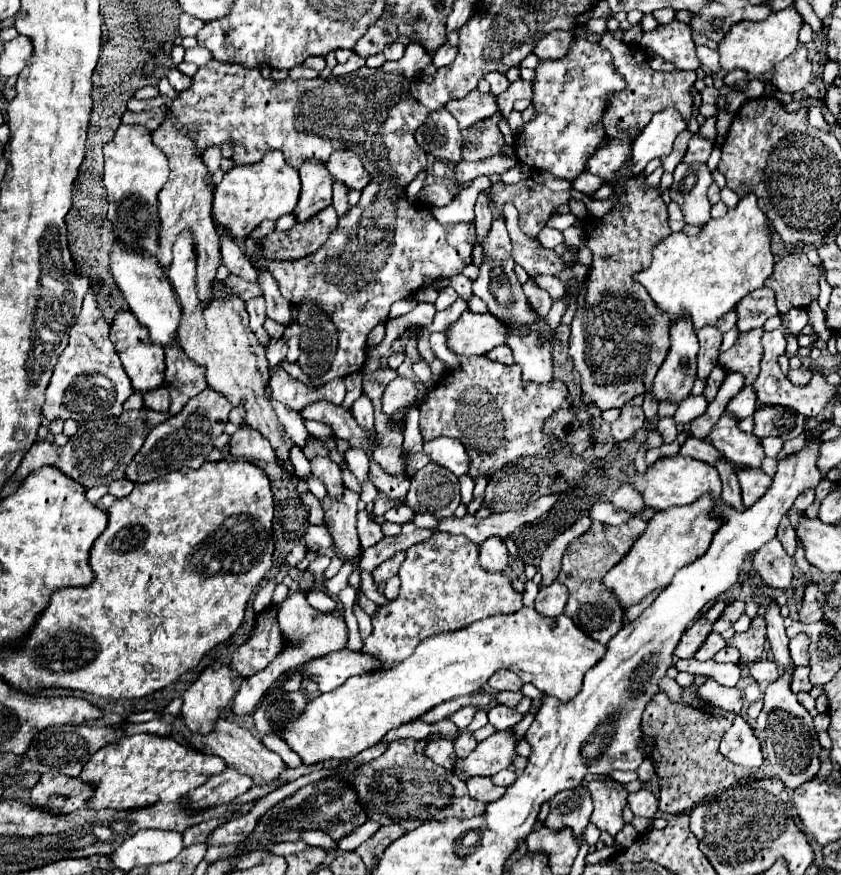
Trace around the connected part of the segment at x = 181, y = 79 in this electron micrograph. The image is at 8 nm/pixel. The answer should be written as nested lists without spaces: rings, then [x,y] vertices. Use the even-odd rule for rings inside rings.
[[[172,68],[170,72],[168,72],[168,80],[170,80],[170,84],[172,84],[172,88],[174,90],[188,90],[188,86],[192,86],[192,78],[188,78],[188,76],[184,76],[178,68]]]

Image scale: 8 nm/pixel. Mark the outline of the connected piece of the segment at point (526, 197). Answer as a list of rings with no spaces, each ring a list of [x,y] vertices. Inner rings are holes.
[[[522,180],[518,184],[492,184],[488,196],[496,208],[512,202],[520,214],[520,230],[530,238],[536,238],[554,210],[570,200],[570,192],[552,192],[534,180]]]

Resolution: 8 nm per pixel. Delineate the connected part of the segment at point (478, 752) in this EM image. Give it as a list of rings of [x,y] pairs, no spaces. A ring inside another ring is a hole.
[[[512,728],[494,732],[490,738],[482,740],[466,758],[460,758],[454,764],[454,770],[462,780],[470,776],[492,776],[512,764],[518,742],[520,738]]]

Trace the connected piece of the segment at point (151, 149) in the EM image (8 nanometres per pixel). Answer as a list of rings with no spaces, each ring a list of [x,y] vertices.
[[[120,126],[120,128],[116,130],[112,142],[108,142],[108,144],[104,146],[104,162],[106,162],[106,166],[104,166],[104,186],[106,186],[106,194],[108,194],[108,220],[114,222],[114,240],[120,238],[120,242],[128,242],[128,246],[140,246],[142,250],[148,250],[150,254],[156,254],[156,252],[158,252],[158,232],[160,232],[158,192],[162,190],[162,186],[164,186],[166,180],[168,180],[168,172],[170,172],[170,168],[168,168],[168,158],[166,158],[164,152],[152,142],[148,128],[144,128],[144,126]]]

